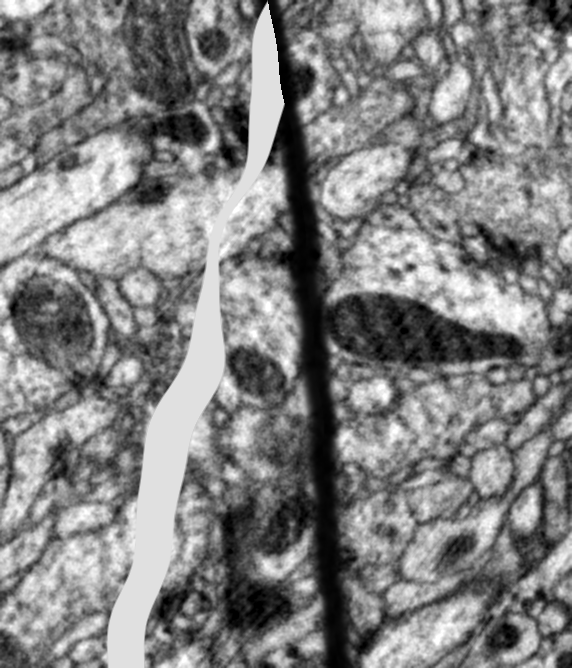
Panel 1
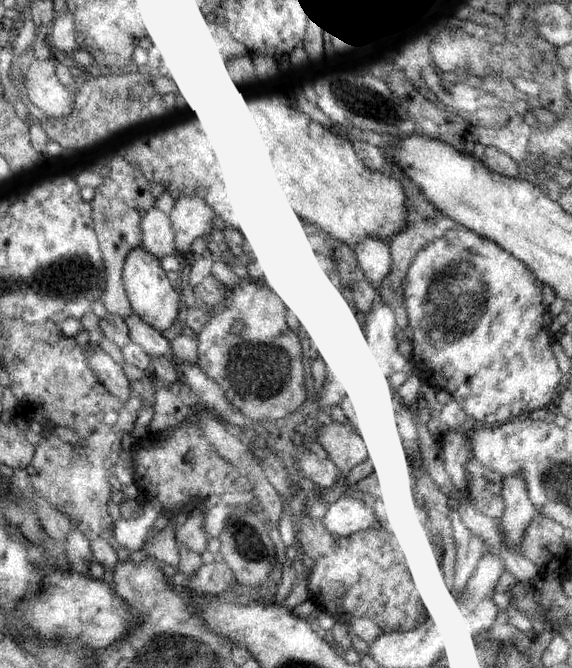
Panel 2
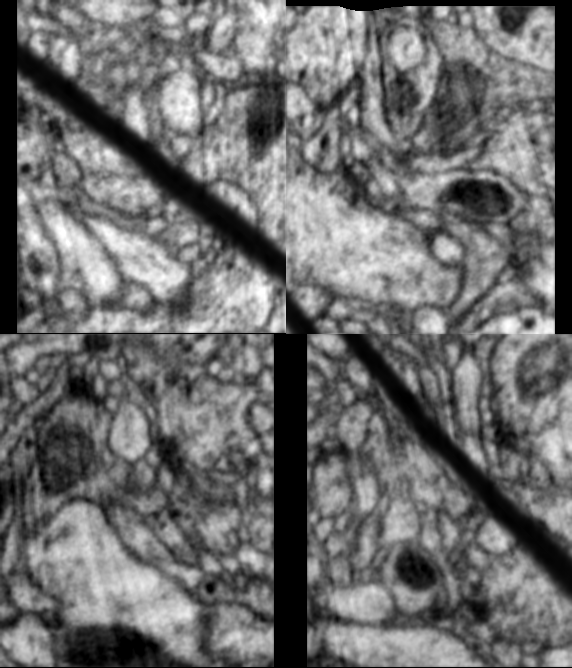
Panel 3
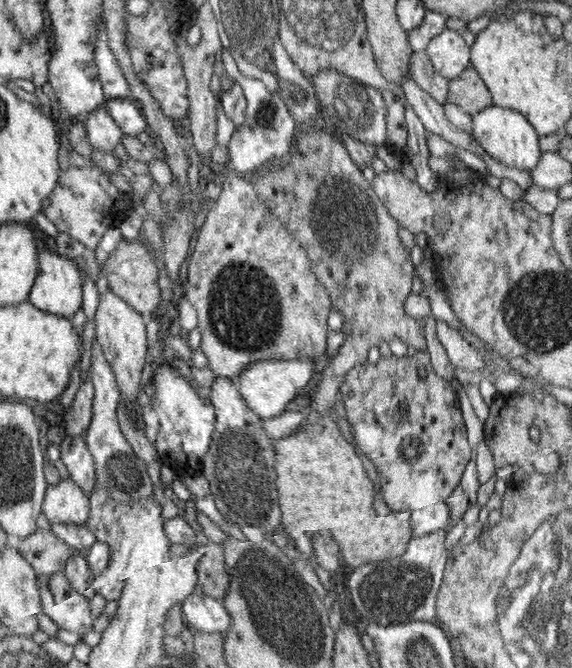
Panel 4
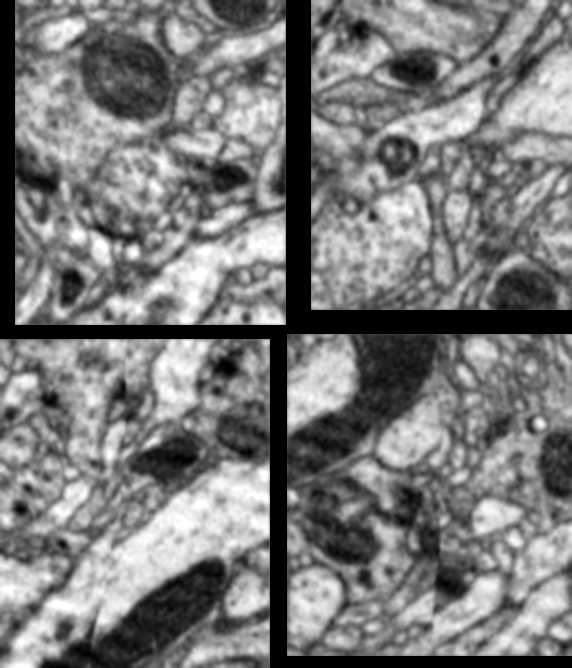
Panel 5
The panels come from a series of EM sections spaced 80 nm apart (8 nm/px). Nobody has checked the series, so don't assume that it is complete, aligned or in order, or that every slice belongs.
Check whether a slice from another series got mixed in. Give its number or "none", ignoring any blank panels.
4

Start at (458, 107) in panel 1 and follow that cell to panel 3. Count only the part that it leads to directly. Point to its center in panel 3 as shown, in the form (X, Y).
(182, 91)

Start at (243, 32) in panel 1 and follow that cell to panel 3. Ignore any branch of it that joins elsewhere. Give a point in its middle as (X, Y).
(407, 96)

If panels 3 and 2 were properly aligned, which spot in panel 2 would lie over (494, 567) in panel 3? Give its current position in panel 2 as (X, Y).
(332, 551)

